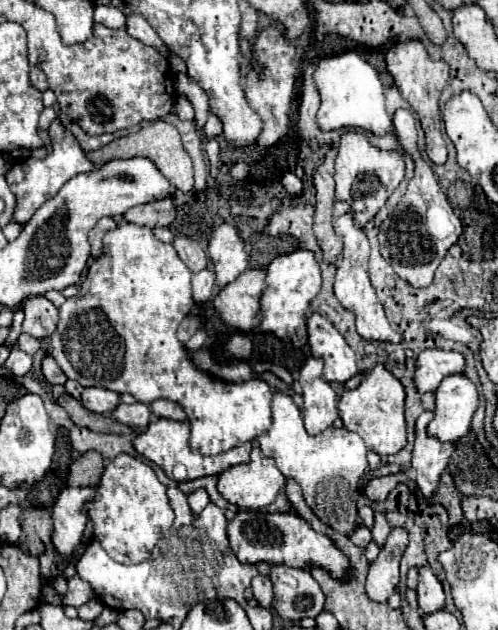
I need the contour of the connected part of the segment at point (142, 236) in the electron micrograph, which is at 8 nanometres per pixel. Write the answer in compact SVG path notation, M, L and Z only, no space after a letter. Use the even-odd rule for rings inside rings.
M134 223L118 225L114 231L104 235L104 251L90 265L80 293L66 299L60 307L58 327L50 337L50 355L54 355L68 379L74 379L84 387L104 387L116 393L130 393L136 401L146 405L156 399L180 403L192 427L190 447L202 455L218 455L240 443L252 441L270 427L272 389L260 379L244 383L228 383L222 379L216 381L194 367L186 347L176 339L180 321L194 307L190 287L192 275L194 273L182 263L174 247L156 239L150 227L140 227Z

